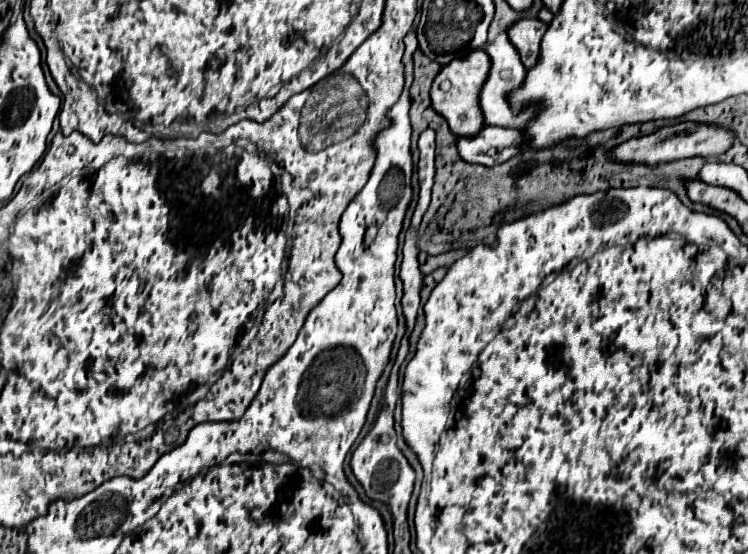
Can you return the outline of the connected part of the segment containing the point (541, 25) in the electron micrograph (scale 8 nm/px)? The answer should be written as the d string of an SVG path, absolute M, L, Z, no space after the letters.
M520 19L510 27L508 37L512 45L518 49L520 59L526 69L532 69L540 57L540 41L546 33L548 25L540 19Z

